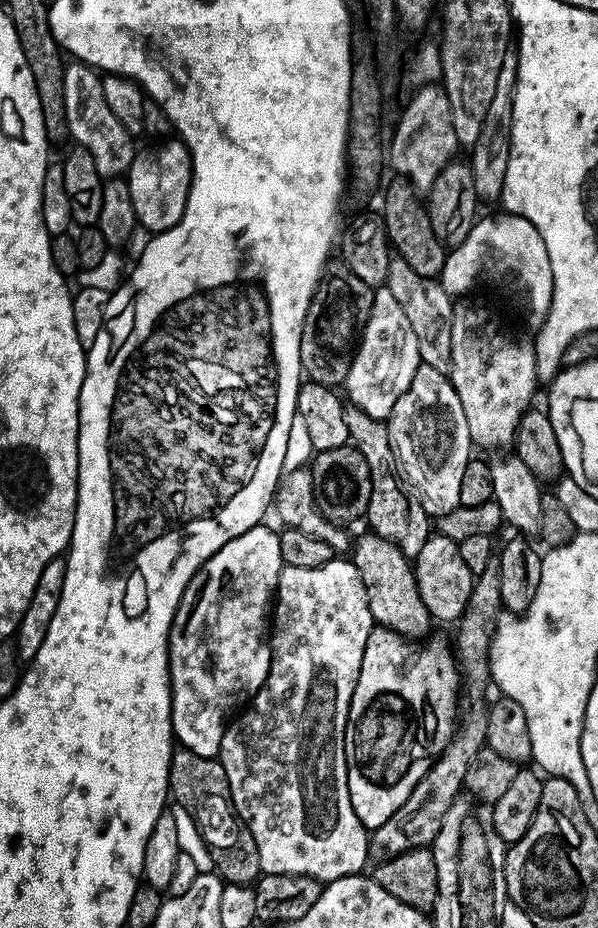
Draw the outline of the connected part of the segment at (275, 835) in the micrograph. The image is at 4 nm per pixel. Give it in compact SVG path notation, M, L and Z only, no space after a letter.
M333 558L330 562L313 568L285 566L280 571L274 597L274 611L270 616L272 665L268 671L266 682L252 697L247 707L225 727L218 757L220 765L226 770L226 778L230 782L232 805L236 807L236 815L250 830L250 834L254 838L254 846L258 846L258 862L261 873L265 876L273 876L274 874L309 876L315 880L327 882L343 876L355 876L363 873L365 871L364 863L369 863L368 837L370 832L369 829L362 826L362 822L358 822L358 814L354 814L354 806L350 802L348 759L344 749L348 734L350 702L354 694L354 686L358 682L358 674L362 670L362 654L366 650L366 638L370 638L373 627L374 621L370 614L370 606L366 602L366 586L362 586L362 574L358 574L356 565L352 563L351 559Z

